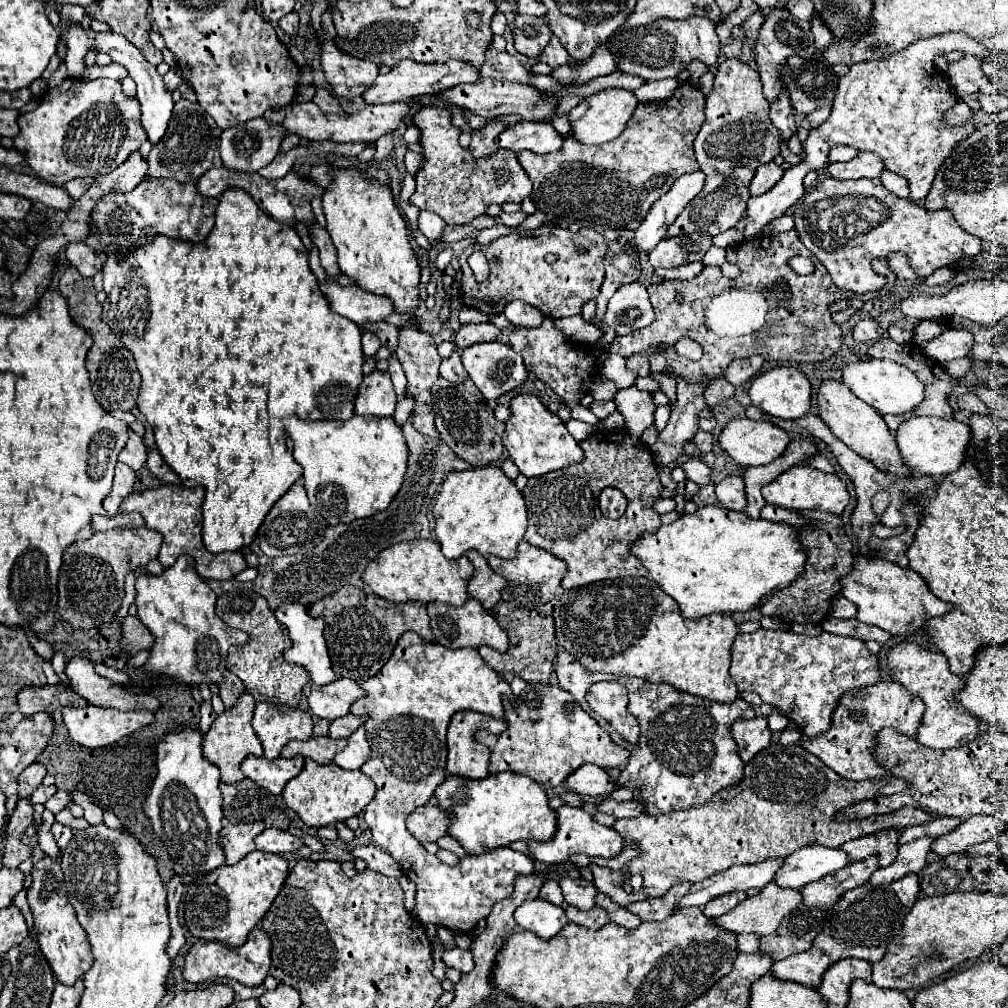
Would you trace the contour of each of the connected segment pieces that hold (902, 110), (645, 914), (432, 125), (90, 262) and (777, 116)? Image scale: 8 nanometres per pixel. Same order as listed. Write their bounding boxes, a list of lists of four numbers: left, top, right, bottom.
[[744,33,990,239],[628,881,690,921],[410,105,532,225],[66,243,106,277],[770,89,796,141]]

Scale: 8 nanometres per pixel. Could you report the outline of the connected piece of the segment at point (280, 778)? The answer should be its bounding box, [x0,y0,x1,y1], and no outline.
[240,757,304,795]

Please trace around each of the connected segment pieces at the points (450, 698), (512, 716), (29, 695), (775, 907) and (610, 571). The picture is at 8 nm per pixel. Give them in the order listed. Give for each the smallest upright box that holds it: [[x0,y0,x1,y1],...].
[[362,633,534,933],[476,677,630,787],[18,685,86,715],[714,881,802,935],[522,385,664,589]]

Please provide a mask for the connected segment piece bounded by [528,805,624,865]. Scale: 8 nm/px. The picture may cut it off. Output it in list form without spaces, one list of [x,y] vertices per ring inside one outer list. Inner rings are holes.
[[[562,805],[558,809],[558,827],[556,833],[550,841],[528,841],[528,851],[530,855],[540,861],[540,863],[548,863],[548,865],[556,865],[556,863],[566,863],[568,857],[576,855],[576,853],[586,853],[590,857],[606,857],[612,859],[616,857],[624,847],[624,839],[610,827],[596,823],[586,811],[578,809],[578,807],[570,807],[570,805]]]

